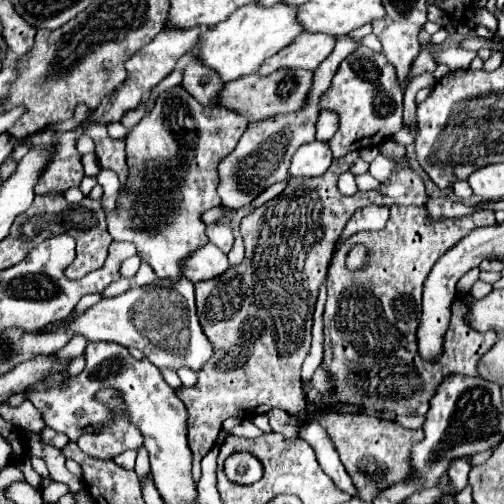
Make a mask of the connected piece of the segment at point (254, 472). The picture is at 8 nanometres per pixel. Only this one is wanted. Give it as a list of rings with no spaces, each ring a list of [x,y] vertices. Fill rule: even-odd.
[[[246,452],[232,454],[224,462],[224,470],[230,481],[240,485],[250,485],[262,478],[262,464]]]

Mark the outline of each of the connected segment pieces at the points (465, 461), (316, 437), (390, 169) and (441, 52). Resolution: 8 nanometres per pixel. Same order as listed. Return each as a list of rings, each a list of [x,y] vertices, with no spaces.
[[[456,458],[450,464],[450,482],[454,486],[456,492],[460,492],[460,488],[464,488],[464,484],[468,482],[468,472],[470,472],[470,458]]]
[[[306,422],[300,428],[300,438],[306,440],[312,446],[322,472],[326,472],[340,490],[344,490],[350,496],[354,496],[356,494],[354,484],[352,484],[348,472],[344,470],[342,462],[338,460],[338,454],[332,448],[332,442],[328,440],[328,434],[324,432],[324,428],[320,428],[320,424],[316,424],[316,422]]]
[[[378,154],[376,158],[374,158],[374,162],[370,164],[370,174],[376,178],[376,180],[386,180],[386,178],[390,178],[398,168],[410,168],[410,162],[408,162],[408,156],[402,156],[400,160],[396,160],[396,158],[388,158],[388,156],[384,156],[384,154]]]
[[[438,46],[432,56],[438,64],[446,64],[450,70],[458,70],[458,68],[468,68],[470,60],[476,56],[476,52],[468,52],[468,50],[462,50],[462,48]]]

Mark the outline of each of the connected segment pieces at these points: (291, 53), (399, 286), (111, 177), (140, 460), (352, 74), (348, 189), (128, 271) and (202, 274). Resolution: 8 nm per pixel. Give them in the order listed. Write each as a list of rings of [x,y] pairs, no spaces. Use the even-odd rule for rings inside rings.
[[[304,32],[290,46],[282,48],[276,56],[270,56],[268,60],[264,60],[258,74],[268,76],[268,72],[274,72],[276,68],[316,70],[320,62],[330,56],[334,44],[336,44],[336,38],[328,34]]]
[[[394,206],[390,208],[390,220],[384,230],[378,232],[356,232],[350,240],[342,244],[342,248],[334,254],[332,266],[329,266],[325,282],[327,288],[326,312],[324,312],[324,364],[326,370],[336,380],[338,398],[346,404],[354,404],[358,408],[372,408],[378,412],[392,414],[426,414],[430,396],[434,394],[440,380],[448,374],[460,372],[466,376],[478,376],[480,358],[496,344],[498,334],[494,330],[478,332],[474,330],[466,316],[468,308],[460,302],[452,304],[450,328],[444,336],[442,354],[436,360],[426,360],[418,352],[416,330],[420,324],[420,302],[422,302],[422,284],[434,266],[436,258],[440,258],[448,248],[452,248],[458,240],[462,240],[476,226],[492,226],[496,224],[494,212],[482,210],[462,218],[438,218],[426,224],[428,220],[426,206]],[[362,244],[368,250],[368,260],[360,270],[348,270],[346,256],[348,252]]]
[[[102,168],[100,174],[98,174],[98,184],[104,188],[104,198],[106,198],[106,200],[112,200],[112,206],[114,206],[116,192],[118,192],[118,188],[120,188],[120,182],[118,182],[116,172],[112,172],[112,170],[108,170],[108,168]]]
[[[144,448],[138,450],[138,458],[136,458],[136,468],[134,470],[136,470],[140,482],[148,480],[148,476],[150,476],[150,464],[148,464],[148,452],[144,452]]]
[[[358,46],[338,68],[332,88],[322,96],[322,110],[334,110],[340,116],[340,128],[330,138],[330,150],[334,158],[366,146],[374,140],[374,146],[390,138],[402,128],[402,88],[396,84],[396,74],[382,52],[374,52],[366,46]]]
[[[346,172],[344,178],[338,180],[338,188],[342,194],[346,196],[352,196],[354,192],[358,192],[358,186],[356,186],[356,180],[354,180],[354,174],[352,172]]]
[[[132,256],[132,258],[124,260],[120,272],[122,272],[124,278],[130,278],[130,280],[132,280],[132,278],[136,276],[136,272],[138,272],[138,266],[140,266],[140,258],[138,258],[138,256]]]
[[[206,244],[204,248],[200,248],[200,252],[194,252],[184,262],[184,276],[190,282],[202,282],[224,274],[228,268],[230,264],[226,254],[220,252],[214,244]]]

